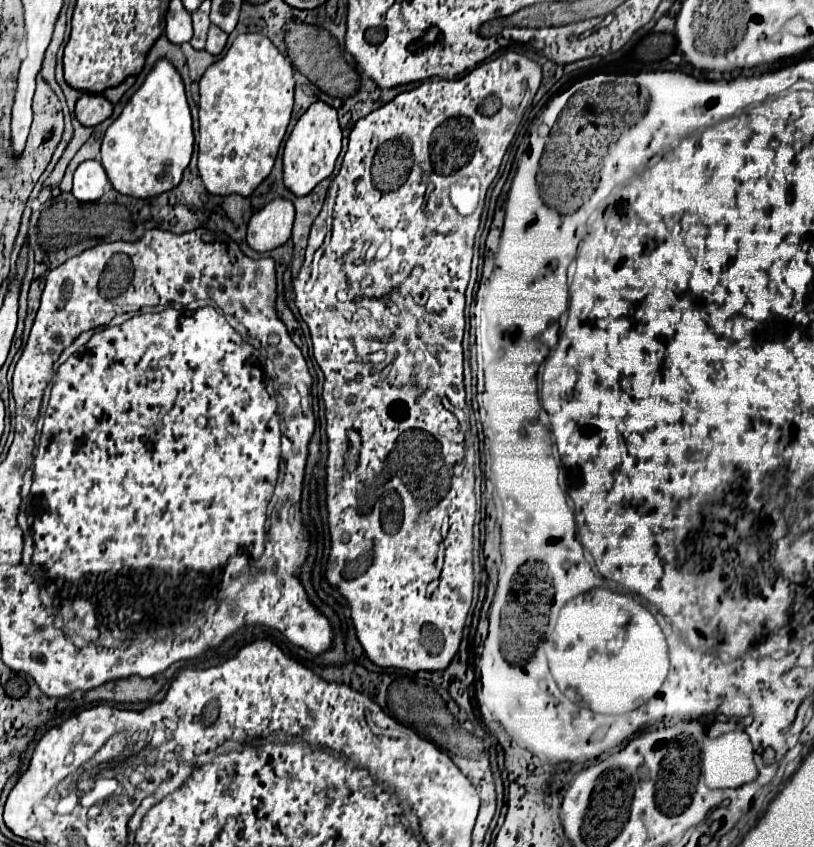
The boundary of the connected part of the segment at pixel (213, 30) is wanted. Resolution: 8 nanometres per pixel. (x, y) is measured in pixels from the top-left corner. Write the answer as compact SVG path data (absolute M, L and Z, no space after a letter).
M210 26L210 30L208 30L208 42L206 42L206 52L212 54L212 56L218 56L224 50L226 40L228 40L226 32L222 32L218 26Z

